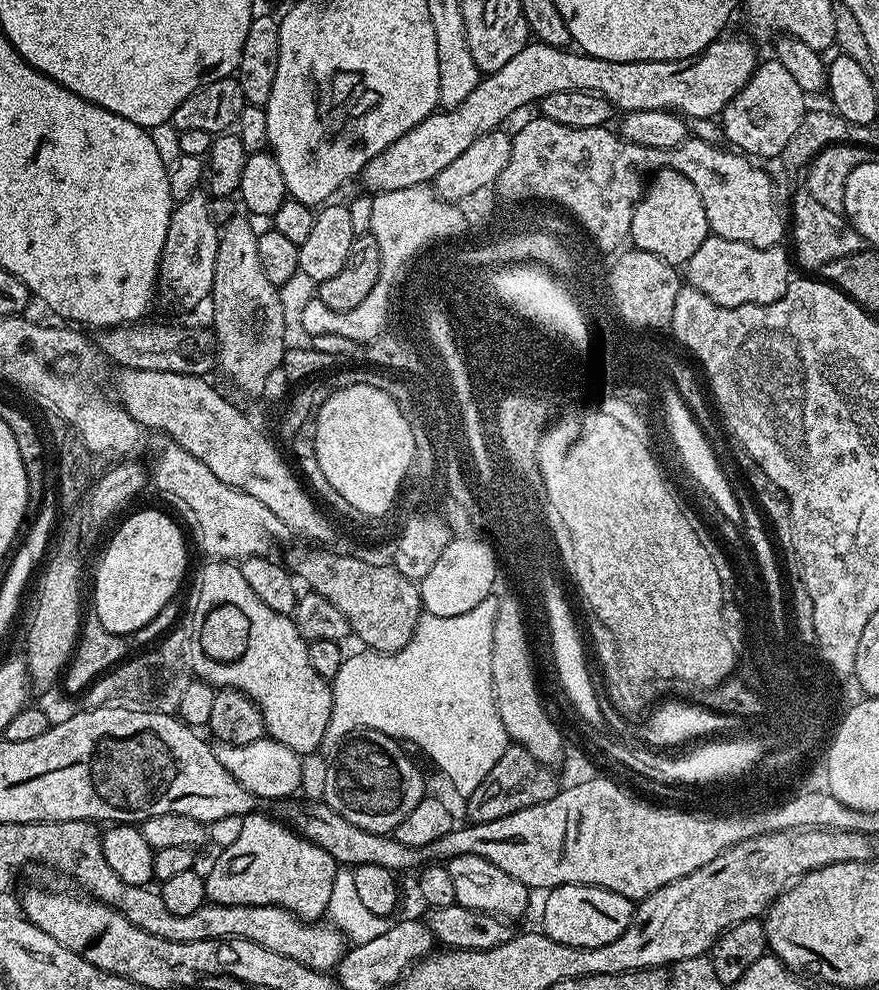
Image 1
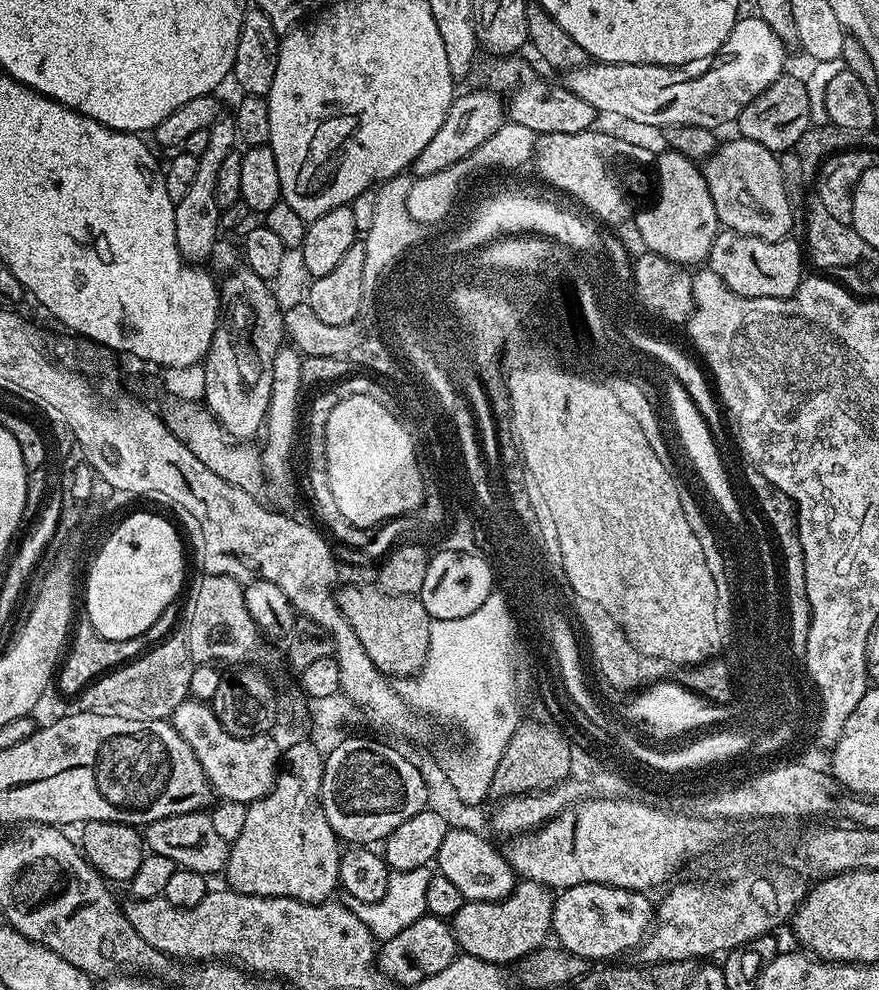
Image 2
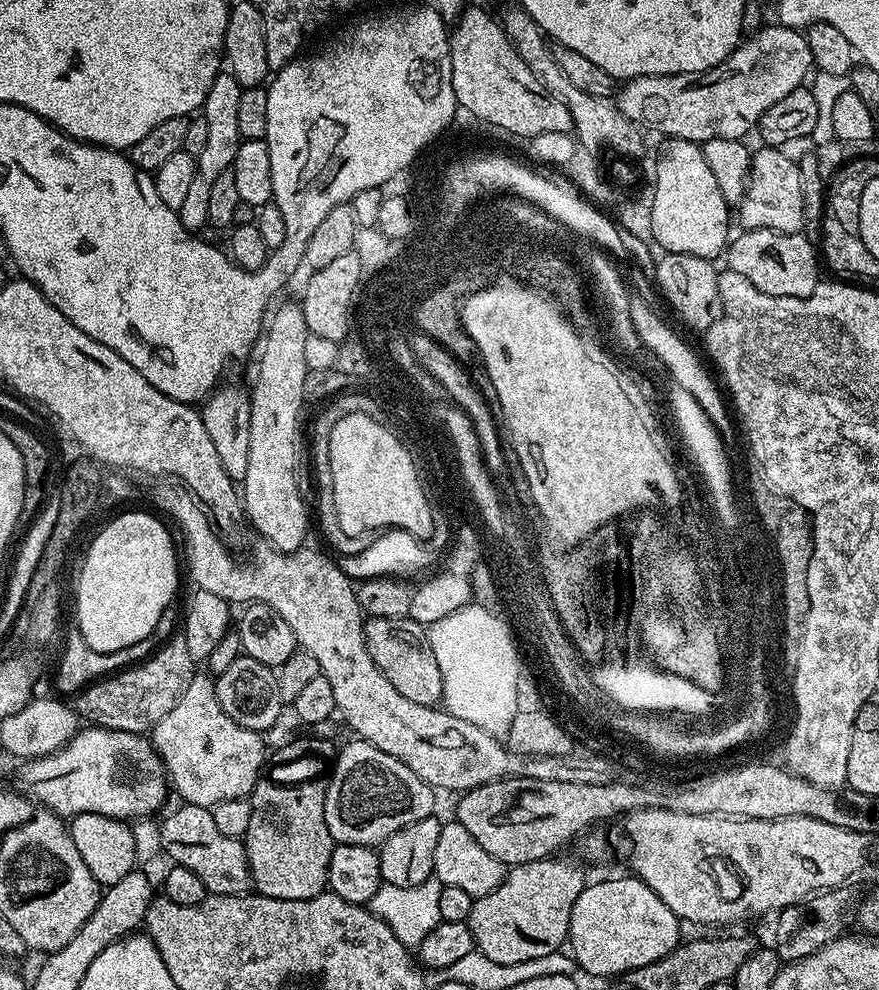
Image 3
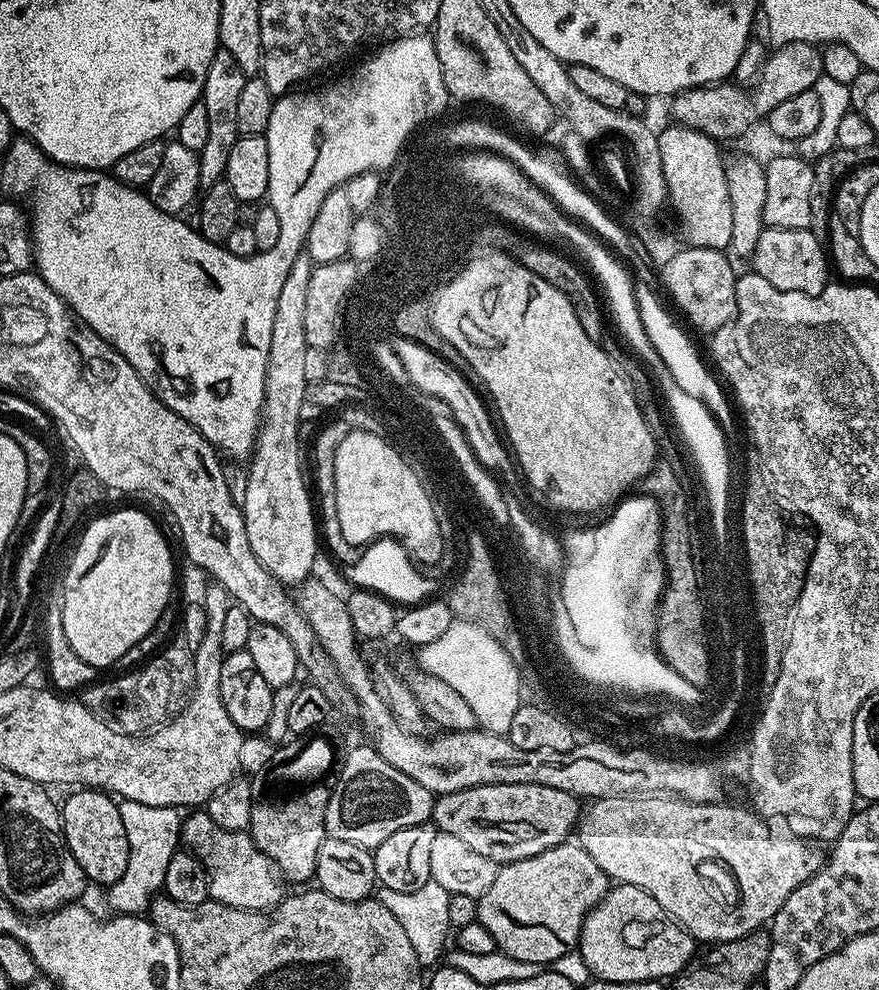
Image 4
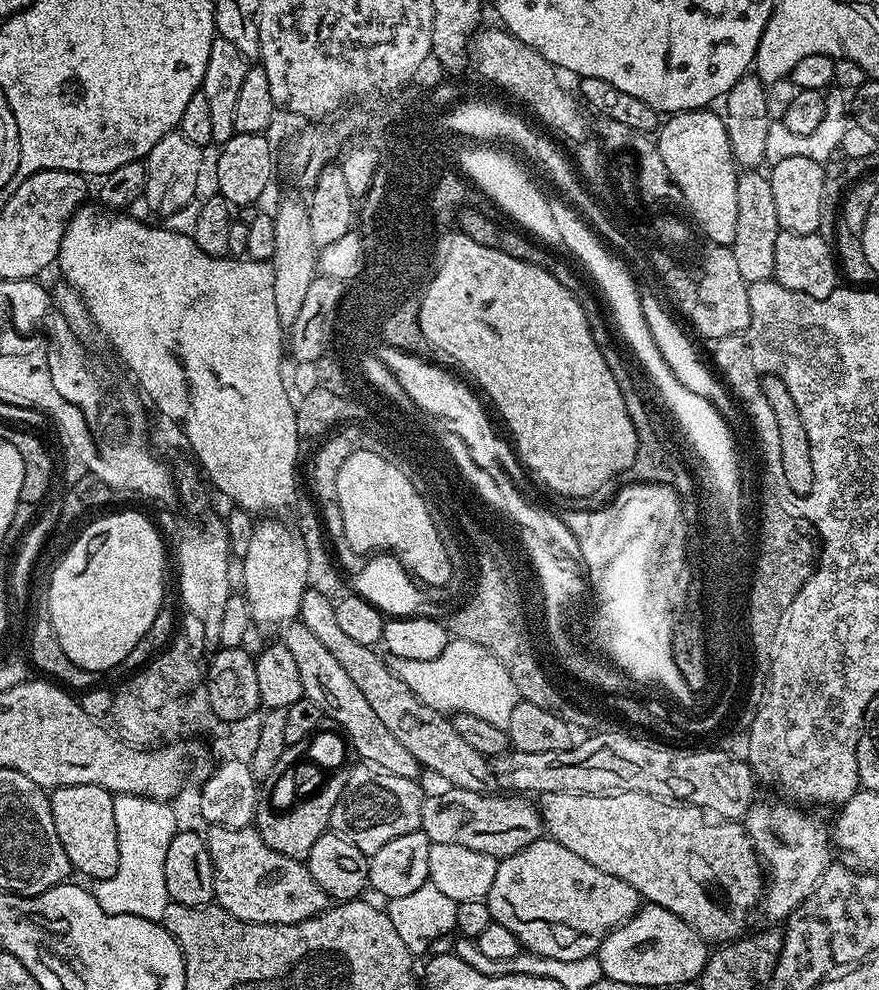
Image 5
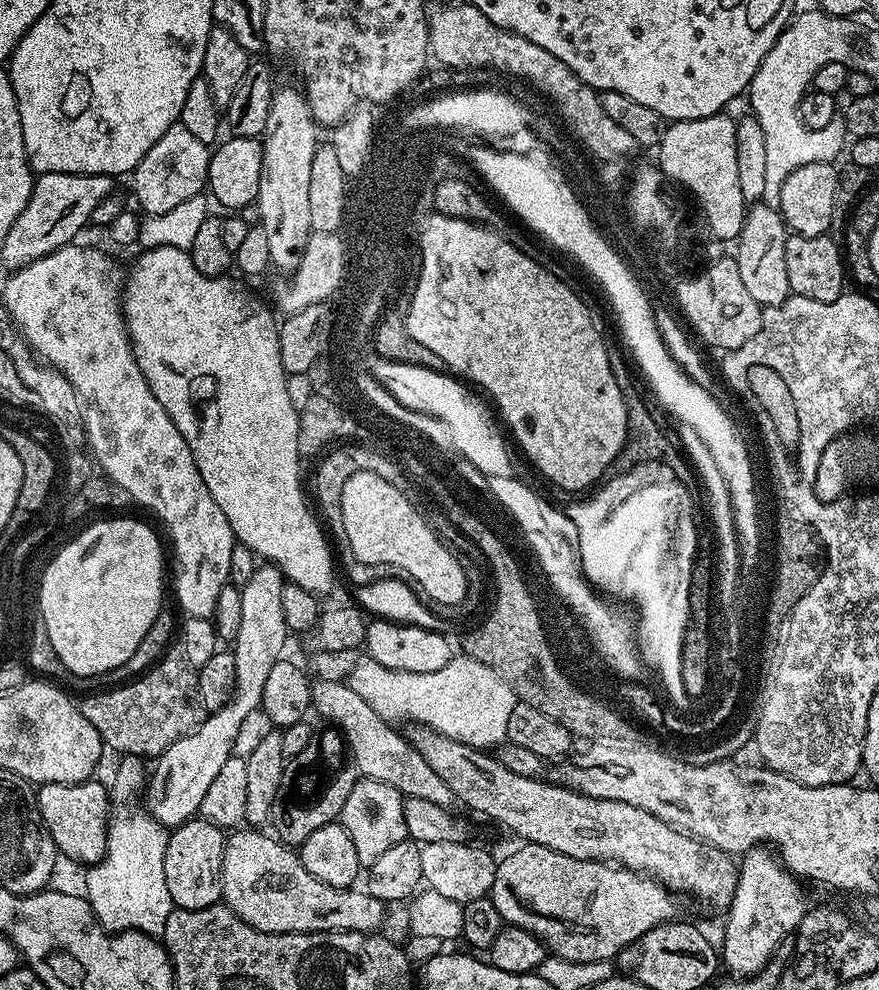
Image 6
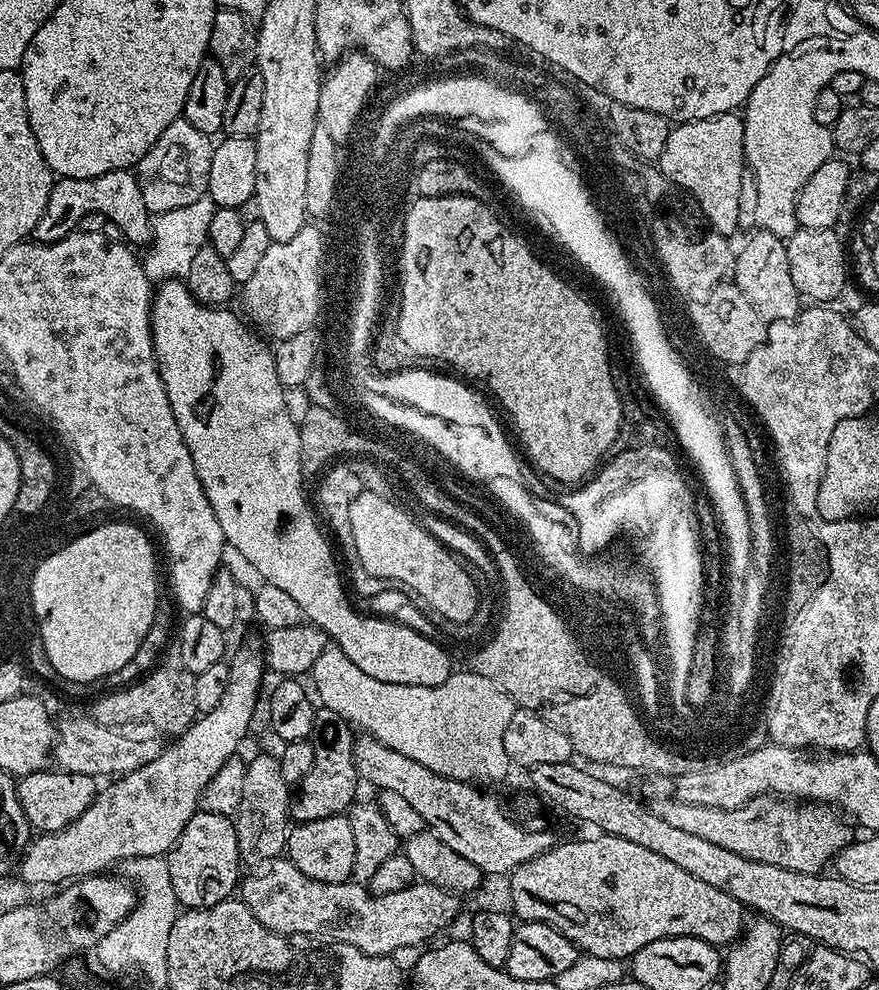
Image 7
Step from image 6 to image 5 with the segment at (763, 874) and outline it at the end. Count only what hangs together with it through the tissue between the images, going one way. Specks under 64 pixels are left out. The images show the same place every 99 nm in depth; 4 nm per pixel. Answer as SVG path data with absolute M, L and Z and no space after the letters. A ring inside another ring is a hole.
M764 804L753 807L748 815L742 821L748 830L748 837L752 840L752 845L756 848L756 855L760 857L761 865L766 869L766 887L762 897L762 912L769 916L769 921L784 922L787 921L790 913L797 908L818 886L820 877L824 871L830 867L828 860L828 844L830 848L830 836L827 831L824 832L807 816L804 812L799 812L796 808L771 808L770 805Z

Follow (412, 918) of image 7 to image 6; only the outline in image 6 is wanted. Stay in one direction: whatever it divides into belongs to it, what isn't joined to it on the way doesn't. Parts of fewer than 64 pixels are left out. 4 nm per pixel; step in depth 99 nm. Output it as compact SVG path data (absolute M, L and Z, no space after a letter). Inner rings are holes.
M232 830L227 833L224 842L224 853L222 854L222 874L220 875L220 895L223 903L230 909L235 916L242 918L242 922L246 922L250 926L254 926L254 930L262 930L270 934L286 934L287 932L370 932L375 933L376 928L384 920L385 901L374 898L366 890L356 892L355 887L351 888L335 888L334 886L326 886L326 882L318 882L318 878L314 878L314 874L310 874L310 870L306 870L306 866L302 866L299 855L289 845L283 844L275 835L267 836L264 830L248 830L252 832L244 832L245 830Z

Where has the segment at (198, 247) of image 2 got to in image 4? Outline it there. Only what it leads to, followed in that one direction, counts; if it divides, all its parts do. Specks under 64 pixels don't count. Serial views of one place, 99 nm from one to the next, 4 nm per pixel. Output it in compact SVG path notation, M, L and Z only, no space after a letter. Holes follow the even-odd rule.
M223 50L217 51L214 62L210 62L210 70L206 70L202 102L206 106L209 124L206 146L202 146L202 150L198 154L201 189L214 186L221 180L226 170L226 161L230 158L230 150L234 150L234 142L241 137L240 132L236 129L238 98L242 95L242 86L246 86L248 79L249 77L245 76L242 66L238 66L237 60Z

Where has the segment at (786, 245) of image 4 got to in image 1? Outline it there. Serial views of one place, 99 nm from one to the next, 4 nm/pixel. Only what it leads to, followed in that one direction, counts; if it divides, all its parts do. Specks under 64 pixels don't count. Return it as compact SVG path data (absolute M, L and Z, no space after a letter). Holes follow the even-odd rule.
M710 234L702 242L702 246L698 246L694 254L690 254L686 265L686 280L691 287L702 290L702 294L706 294L718 306L737 308L747 304L778 302L778 298L782 298L782 294L786 294L788 289L793 275L791 267L793 265L787 247L759 248Z

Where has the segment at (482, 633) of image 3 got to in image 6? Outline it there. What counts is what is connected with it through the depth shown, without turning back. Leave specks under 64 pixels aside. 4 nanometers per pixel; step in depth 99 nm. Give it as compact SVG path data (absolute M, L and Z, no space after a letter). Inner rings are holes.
M463 654L453 655L442 670L426 674L395 672L383 668L377 660L364 658L360 668L353 670L350 683L383 720L412 720L408 722L427 726L433 732L481 750L491 749L507 737L510 710L518 703L512 688L504 687L492 672Z

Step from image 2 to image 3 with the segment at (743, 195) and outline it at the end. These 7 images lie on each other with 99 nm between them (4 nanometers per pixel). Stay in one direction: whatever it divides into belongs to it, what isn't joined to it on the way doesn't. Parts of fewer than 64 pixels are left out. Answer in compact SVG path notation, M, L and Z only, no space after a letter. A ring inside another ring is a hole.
M760 146L751 153L752 165L748 171L748 185L738 205L740 220L745 229L765 228L775 232L800 232L804 224L804 180L800 177L801 165L786 158L776 146Z

